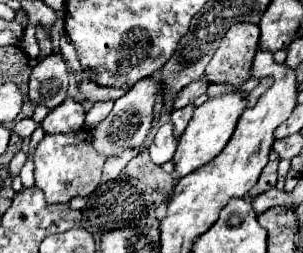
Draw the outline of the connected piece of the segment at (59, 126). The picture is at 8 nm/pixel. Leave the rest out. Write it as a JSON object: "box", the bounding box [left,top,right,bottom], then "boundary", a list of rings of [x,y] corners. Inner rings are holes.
{"box":[42,98,86,132],"boundary":[[[66,98],[58,108],[52,108],[48,116],[42,120],[44,132],[70,132],[84,126],[86,110],[74,98]]]}

